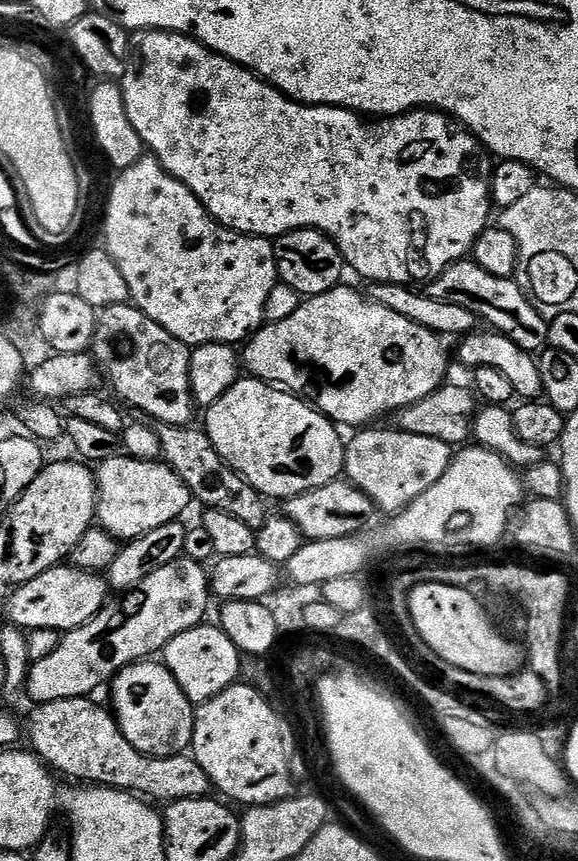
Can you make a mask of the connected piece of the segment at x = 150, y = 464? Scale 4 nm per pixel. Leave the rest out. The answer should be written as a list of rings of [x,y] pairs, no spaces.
[[[117,454],[109,460],[99,461],[96,474],[96,520],[102,527],[121,542],[131,542],[140,536],[150,534],[150,530],[158,530],[158,526],[166,526],[171,520],[180,520],[188,504],[193,503],[192,492],[174,474],[172,467],[160,460],[135,460],[127,454]]]

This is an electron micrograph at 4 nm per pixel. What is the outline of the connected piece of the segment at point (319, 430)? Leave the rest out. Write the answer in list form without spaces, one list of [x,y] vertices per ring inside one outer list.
[[[255,378],[237,379],[231,388],[206,410],[206,431],[214,450],[229,468],[240,473],[251,488],[261,496],[277,496],[280,502],[303,492],[321,488],[341,479],[344,471],[345,441],[340,441],[341,429],[327,416],[316,411],[309,401],[279,387]]]

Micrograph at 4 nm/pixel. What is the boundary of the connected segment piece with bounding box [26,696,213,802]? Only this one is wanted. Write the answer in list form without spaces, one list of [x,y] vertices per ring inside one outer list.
[[[87,696],[62,698],[58,702],[38,704],[31,709],[33,712],[28,716],[28,724],[26,720],[26,740],[28,736],[29,742],[32,743],[29,744],[31,751],[35,752],[53,773],[61,777],[69,776],[72,782],[87,782],[92,786],[120,788],[123,792],[139,794],[153,801],[204,800],[213,791],[206,770],[202,770],[202,766],[198,766],[198,762],[192,759],[191,755],[181,754],[158,758],[134,750],[134,746],[126,742],[126,738],[120,732],[120,727],[116,725],[115,715],[105,705],[104,709],[102,705],[95,704],[94,701],[95,699]]]

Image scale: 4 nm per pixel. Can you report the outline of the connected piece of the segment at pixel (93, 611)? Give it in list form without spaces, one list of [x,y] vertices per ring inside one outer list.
[[[56,565],[38,578],[15,587],[6,604],[7,620],[13,627],[33,632],[54,629],[63,634],[90,622],[109,603],[110,585],[103,575],[81,568]]]

